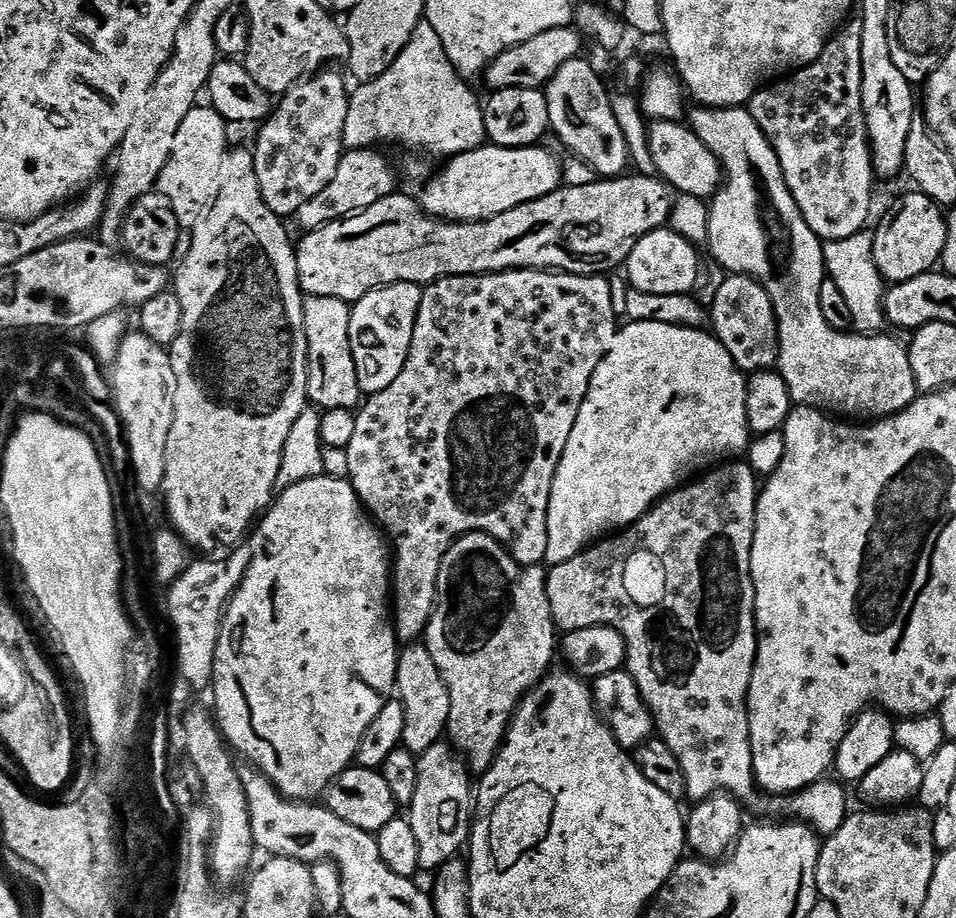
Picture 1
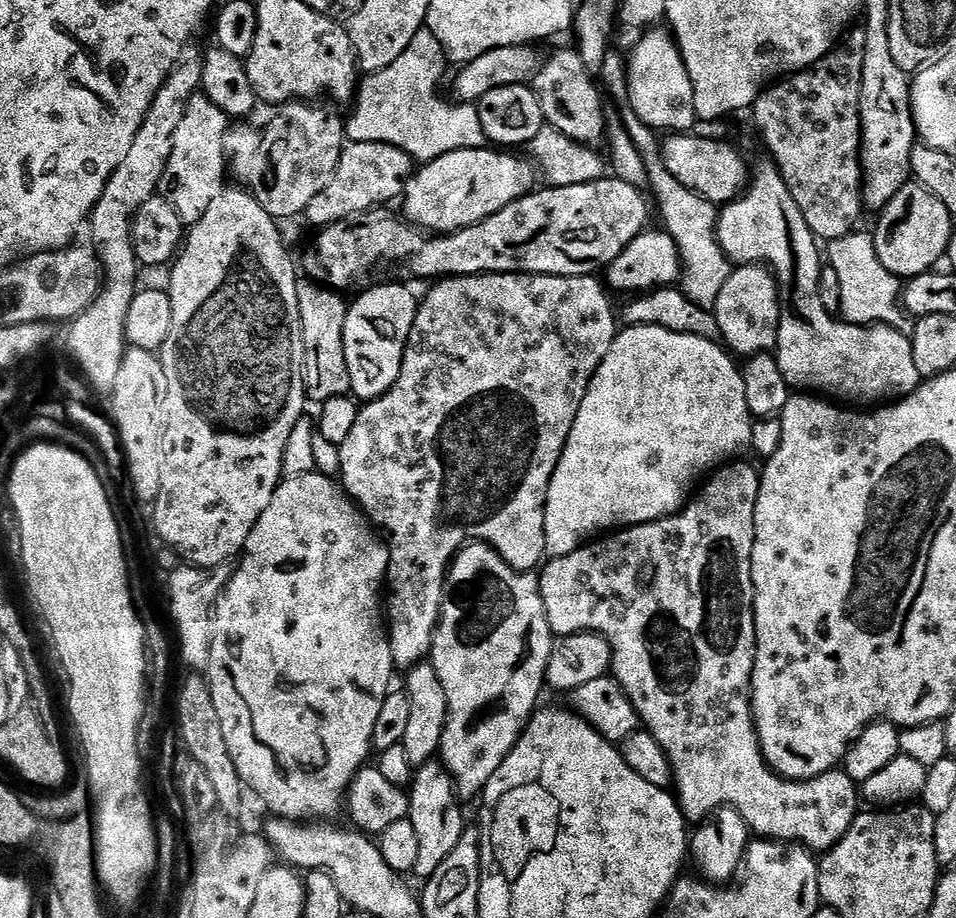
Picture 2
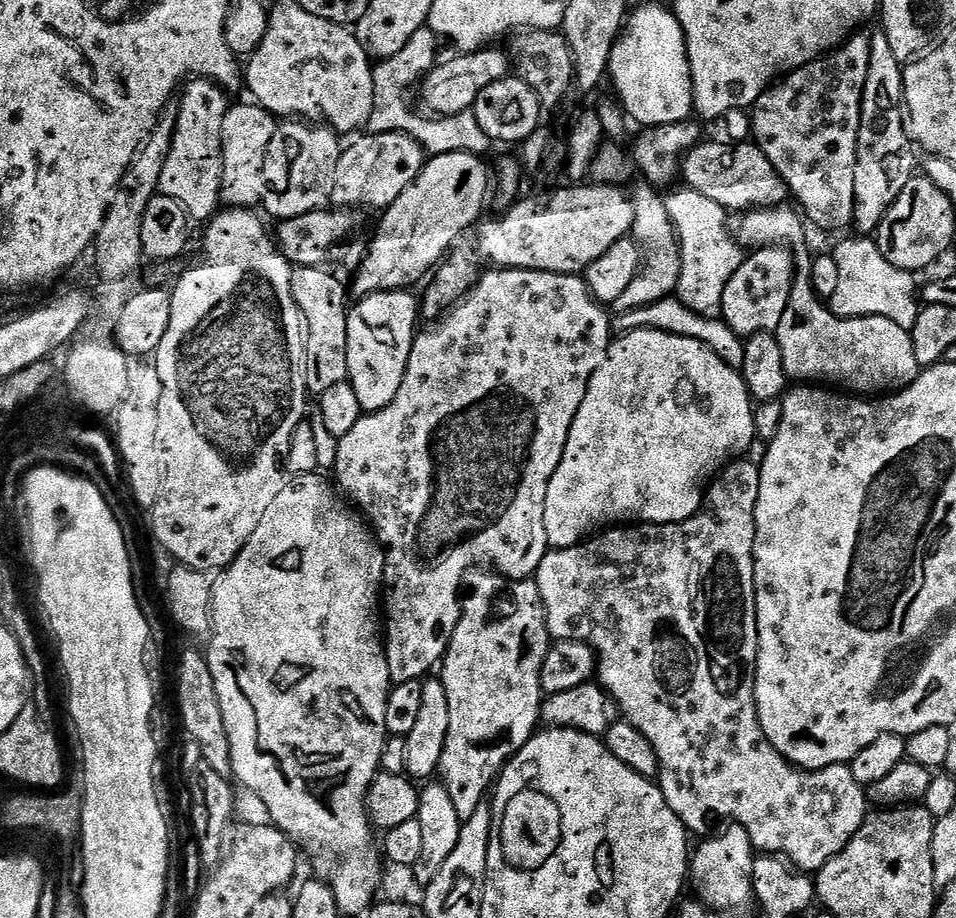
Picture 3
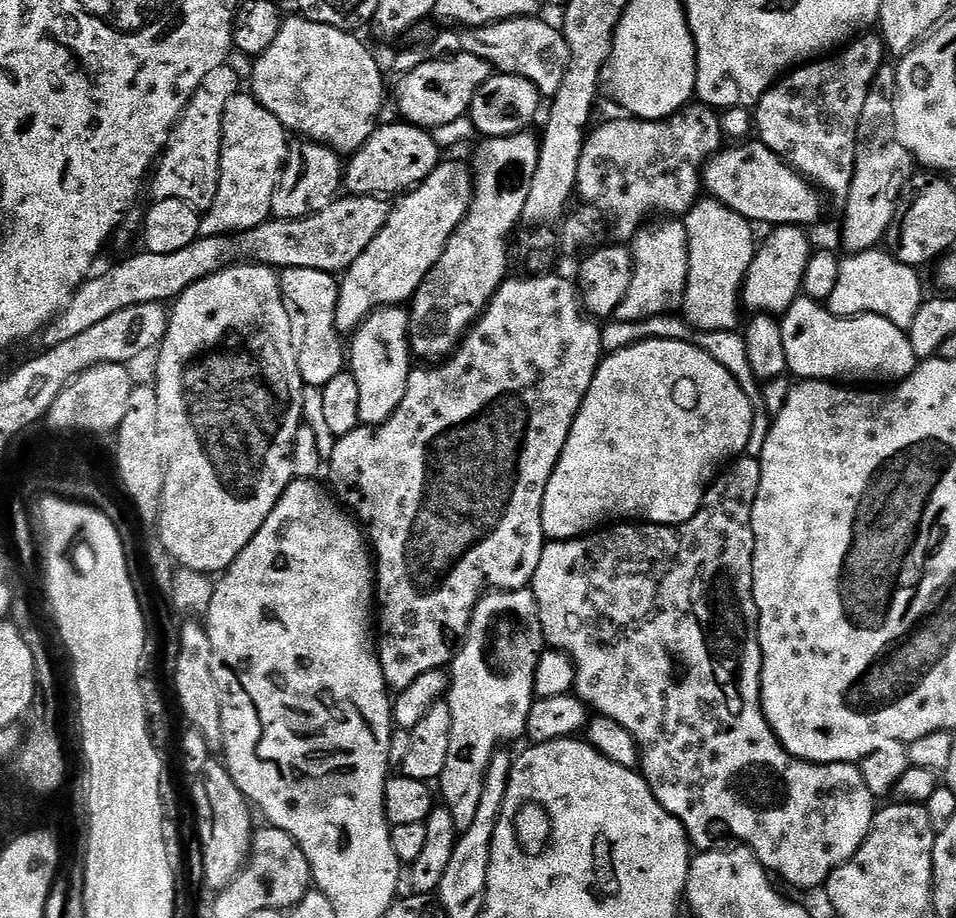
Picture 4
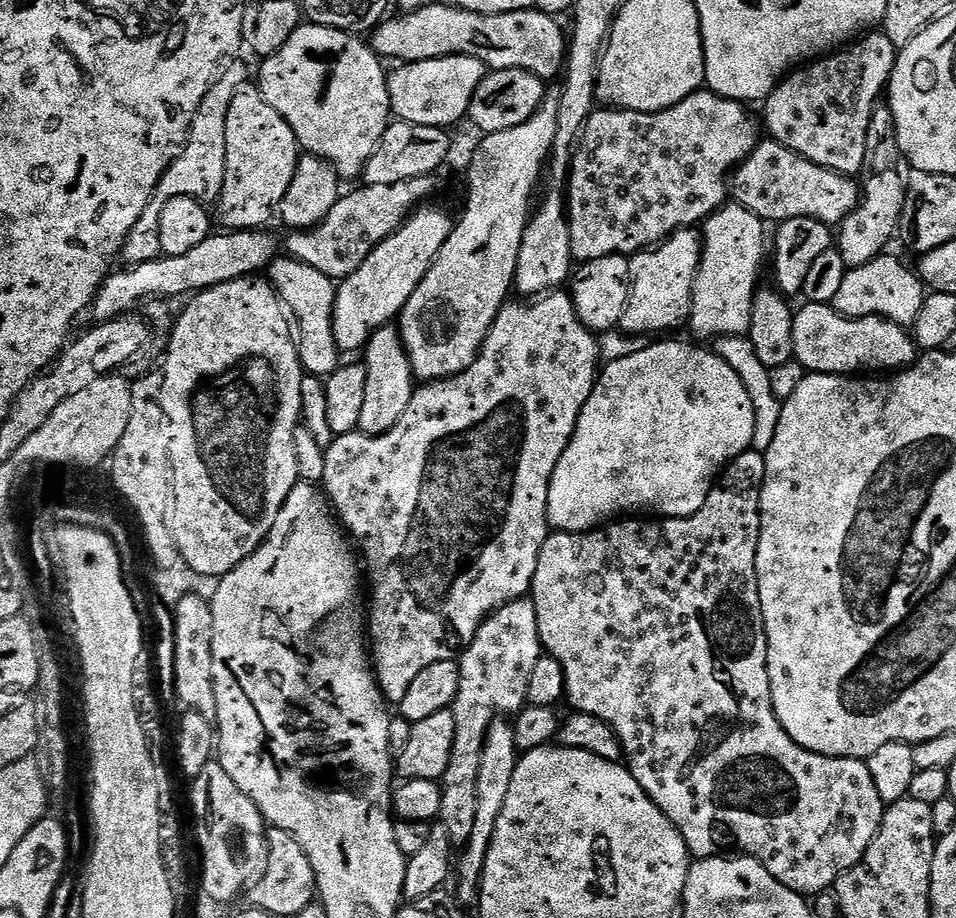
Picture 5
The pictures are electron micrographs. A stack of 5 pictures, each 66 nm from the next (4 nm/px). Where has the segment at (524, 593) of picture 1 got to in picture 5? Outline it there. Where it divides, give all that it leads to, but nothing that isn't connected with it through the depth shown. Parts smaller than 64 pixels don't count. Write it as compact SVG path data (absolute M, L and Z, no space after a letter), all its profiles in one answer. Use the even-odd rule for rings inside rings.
M525 598L496 609L459 657L460 685L450 709L454 714L454 750L450 752L450 766L442 781L442 810L438 817L453 846L470 842L474 831L474 818L478 815L478 766L482 766L486 734L501 714L516 714L525 707L527 683L541 655L538 618L531 599Z

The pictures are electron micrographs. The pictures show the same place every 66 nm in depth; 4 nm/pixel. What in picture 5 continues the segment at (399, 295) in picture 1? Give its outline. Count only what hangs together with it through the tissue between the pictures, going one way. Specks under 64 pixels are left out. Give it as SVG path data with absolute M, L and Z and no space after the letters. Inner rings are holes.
M392 326L377 330L363 349L362 363L366 370L366 398L363 399L359 431L368 436L380 436L389 432L398 422L398 418L402 418L406 406L410 406L414 391L412 367L404 353L399 331Z

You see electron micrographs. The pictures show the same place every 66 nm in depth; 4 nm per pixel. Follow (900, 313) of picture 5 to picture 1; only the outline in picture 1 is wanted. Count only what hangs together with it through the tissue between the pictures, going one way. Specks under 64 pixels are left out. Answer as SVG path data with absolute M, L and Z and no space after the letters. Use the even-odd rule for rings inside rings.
M865 230L850 238L829 240L824 244L824 271L827 279L838 286L846 302L846 310L850 310L852 328L861 334L880 334L885 331L884 293L886 281L880 275L874 262L874 238L872 232Z

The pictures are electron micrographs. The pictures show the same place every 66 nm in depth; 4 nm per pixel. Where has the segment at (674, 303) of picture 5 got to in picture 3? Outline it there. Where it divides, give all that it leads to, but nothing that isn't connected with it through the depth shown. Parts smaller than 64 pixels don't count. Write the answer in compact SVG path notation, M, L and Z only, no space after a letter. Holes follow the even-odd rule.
M640 182L640 185L630 192L630 199L634 206L634 222L630 236L640 246L642 263L640 273L634 278L634 282L630 282L630 286L626 286L621 296L610 305L611 311L618 316L666 299L675 293L679 285L679 238L664 205L665 197L656 192L659 191L647 182Z

